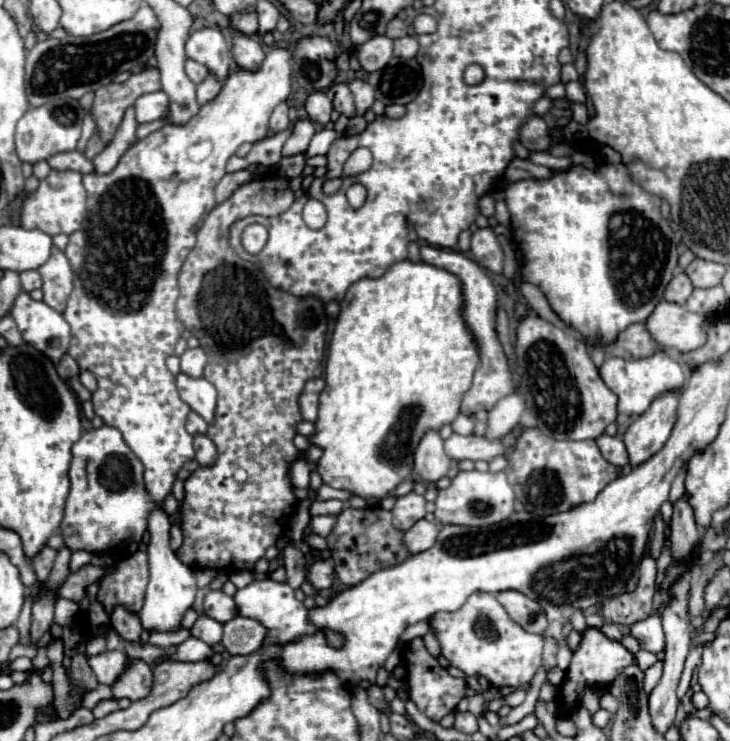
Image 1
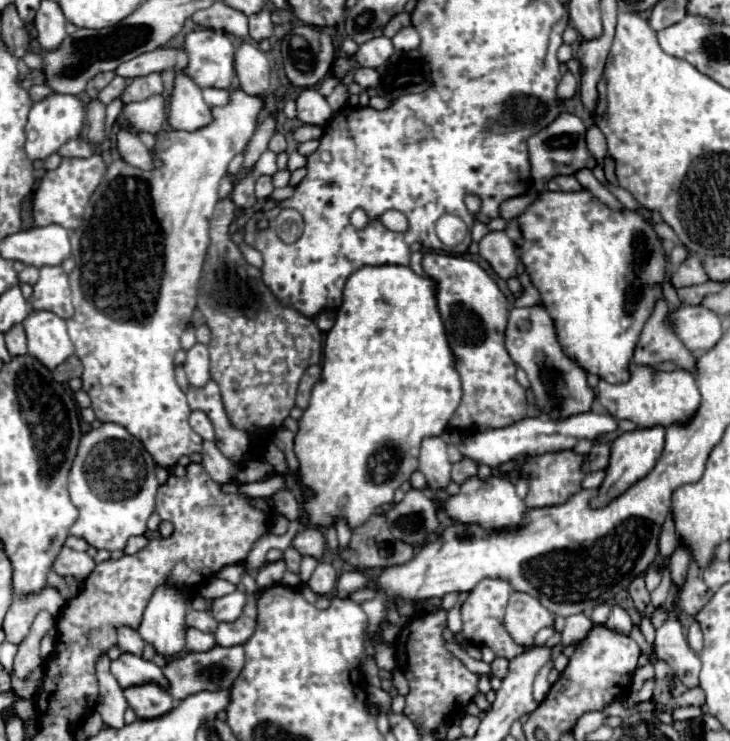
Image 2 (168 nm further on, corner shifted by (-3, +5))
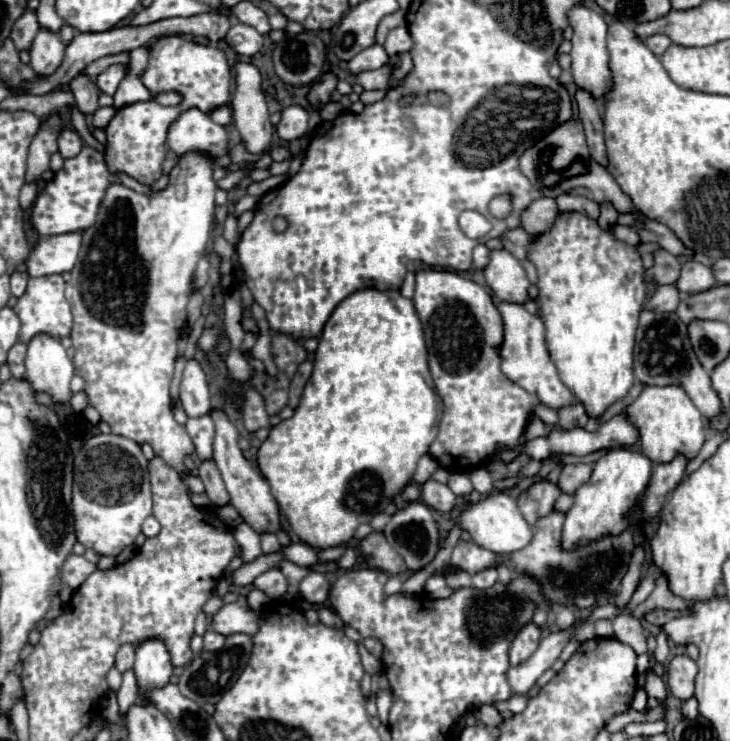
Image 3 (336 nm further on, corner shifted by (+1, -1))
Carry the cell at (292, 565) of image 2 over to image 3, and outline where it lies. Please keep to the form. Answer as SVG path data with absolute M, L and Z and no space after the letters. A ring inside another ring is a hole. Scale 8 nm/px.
M271 568L265 574L261 574L259 578L255 578L253 586L259 588L261 592L265 592L271 600L277 600L287 592L287 580L279 568Z

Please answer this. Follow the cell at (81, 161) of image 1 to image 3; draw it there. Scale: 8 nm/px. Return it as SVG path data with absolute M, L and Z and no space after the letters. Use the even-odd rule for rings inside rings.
M63 128L63 132L59 134L59 144L57 146L59 146L59 152L61 152L63 158L73 158L73 156L77 156L81 152L83 142L81 142L81 138L79 138L79 134L75 130Z

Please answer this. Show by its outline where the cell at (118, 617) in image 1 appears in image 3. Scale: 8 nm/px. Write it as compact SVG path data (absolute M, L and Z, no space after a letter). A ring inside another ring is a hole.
M123 644L117 652L117 660L115 660L115 668L123 674L127 670L133 668L133 662L135 662L135 648L131 644Z

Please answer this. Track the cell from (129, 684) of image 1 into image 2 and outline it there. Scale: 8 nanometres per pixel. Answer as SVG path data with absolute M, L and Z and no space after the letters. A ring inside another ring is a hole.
M153 682L125 688L123 694L127 704L135 710L137 718L157 718L175 706L169 692Z

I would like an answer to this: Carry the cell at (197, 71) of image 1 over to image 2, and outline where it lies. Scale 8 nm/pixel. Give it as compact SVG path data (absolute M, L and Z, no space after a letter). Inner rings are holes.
M157 48L153 52L145 52L129 62L125 62L123 66L117 68L115 74L123 76L123 78L139 78L139 76L147 76L147 74L161 74L165 70L185 70L187 68L187 52L183 48Z

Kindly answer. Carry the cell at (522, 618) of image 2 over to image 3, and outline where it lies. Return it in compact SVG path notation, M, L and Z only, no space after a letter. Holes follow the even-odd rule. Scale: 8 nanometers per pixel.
M527 624L513 640L511 650L509 650L509 658L511 658L511 666L515 664L523 664L523 660L527 660L535 648L539 646L539 638L541 638L541 630L535 624Z

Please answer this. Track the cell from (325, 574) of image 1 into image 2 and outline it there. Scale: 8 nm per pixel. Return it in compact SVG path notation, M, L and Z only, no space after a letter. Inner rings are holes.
M319 562L317 568L313 570L313 576L309 580L309 586L315 594L323 596L323 594L329 594L333 592L335 588L335 582L337 582L337 572L331 564L325 564L325 562Z

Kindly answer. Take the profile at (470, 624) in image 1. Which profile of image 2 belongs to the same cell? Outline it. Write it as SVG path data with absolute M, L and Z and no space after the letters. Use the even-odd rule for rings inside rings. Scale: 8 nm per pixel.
M481 580L467 596L467 600L461 604L461 620L463 620L463 628L453 634L455 644L463 646L465 642L471 642L475 646L487 646L495 652L497 658L517 658L519 654L525 654L527 650L531 650L533 646L543 646L551 636L553 636L553 628L543 628L531 646L523 646L517 644L509 634L507 628L503 626L503 614L505 614L505 600L509 598L509 594L513 592L513 588L505 582L505 580Z

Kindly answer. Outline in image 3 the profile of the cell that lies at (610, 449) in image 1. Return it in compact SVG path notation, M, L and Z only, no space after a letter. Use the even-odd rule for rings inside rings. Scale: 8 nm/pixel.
M571 464L571 466L563 466L561 476L559 476L559 488L565 494L575 494L575 490L585 484L591 476L593 466L591 464Z

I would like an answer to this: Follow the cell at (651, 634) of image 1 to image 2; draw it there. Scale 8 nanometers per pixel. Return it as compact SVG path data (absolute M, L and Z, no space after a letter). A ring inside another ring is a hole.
M667 620L661 628L655 630L653 650L657 658L663 658L669 662L673 674L687 686L695 688L699 686L699 670L701 660L695 656L695 652L689 648L681 624L677 620Z

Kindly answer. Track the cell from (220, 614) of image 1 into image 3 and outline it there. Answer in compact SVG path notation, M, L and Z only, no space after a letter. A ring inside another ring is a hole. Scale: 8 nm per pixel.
M225 604L211 620L211 630L223 636L237 632L255 634L259 630L261 616L257 612L247 612L239 604Z

